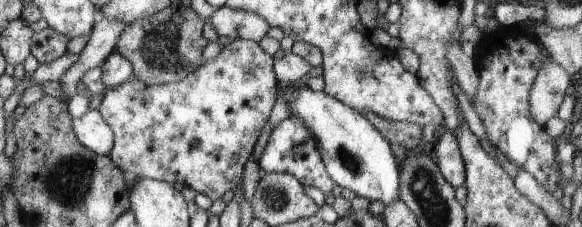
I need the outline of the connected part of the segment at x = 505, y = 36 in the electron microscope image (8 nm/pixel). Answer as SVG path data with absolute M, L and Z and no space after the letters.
M519 24L509 27L501 25L492 34L485 34L475 46L473 57L478 72L473 108L493 146L497 146L513 164L531 173L552 194L563 182L559 172L561 162L555 152L556 140L533 118L528 101L530 90L547 56L540 39L525 32Z

